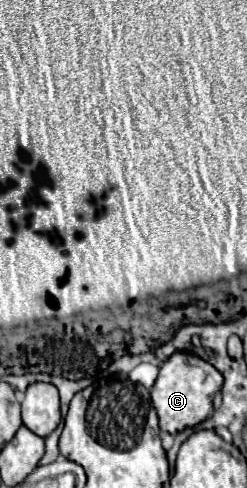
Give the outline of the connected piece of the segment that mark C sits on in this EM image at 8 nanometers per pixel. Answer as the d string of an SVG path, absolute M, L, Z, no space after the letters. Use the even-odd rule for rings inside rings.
M176 350L170 358L166 358L160 366L160 374L150 390L152 404L160 418L160 430L176 434L188 426L196 426L204 422L212 414L212 400L214 394L222 388L222 376L220 372L202 360L196 354L190 354L186 350Z

